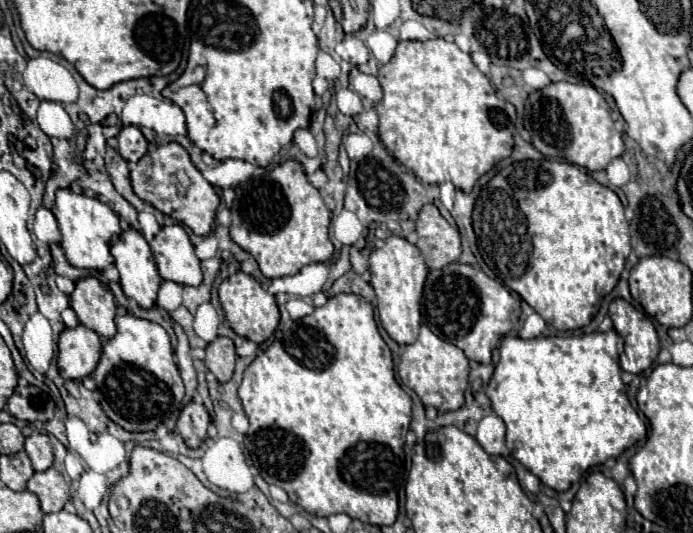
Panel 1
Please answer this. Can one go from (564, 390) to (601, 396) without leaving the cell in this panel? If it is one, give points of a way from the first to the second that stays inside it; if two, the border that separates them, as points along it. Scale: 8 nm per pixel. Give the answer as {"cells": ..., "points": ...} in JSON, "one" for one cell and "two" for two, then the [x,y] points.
{"cells":"one","points":[[582,399]]}

